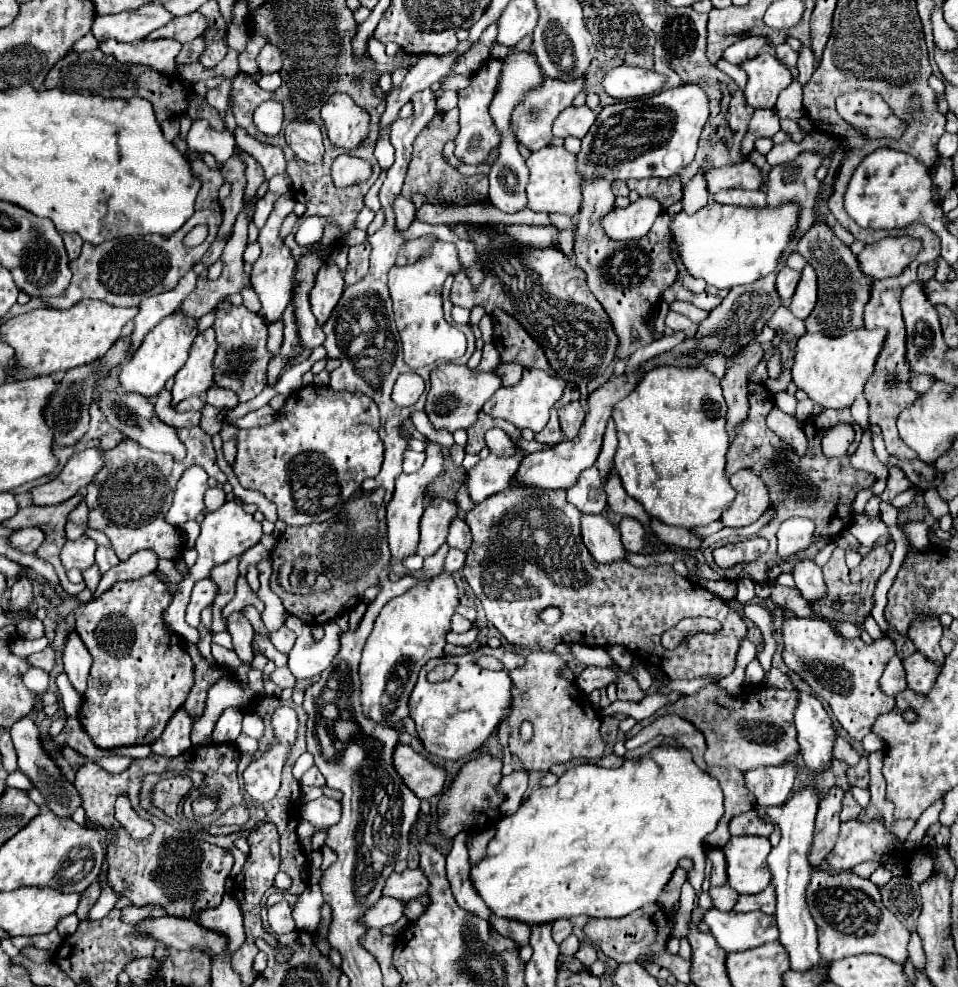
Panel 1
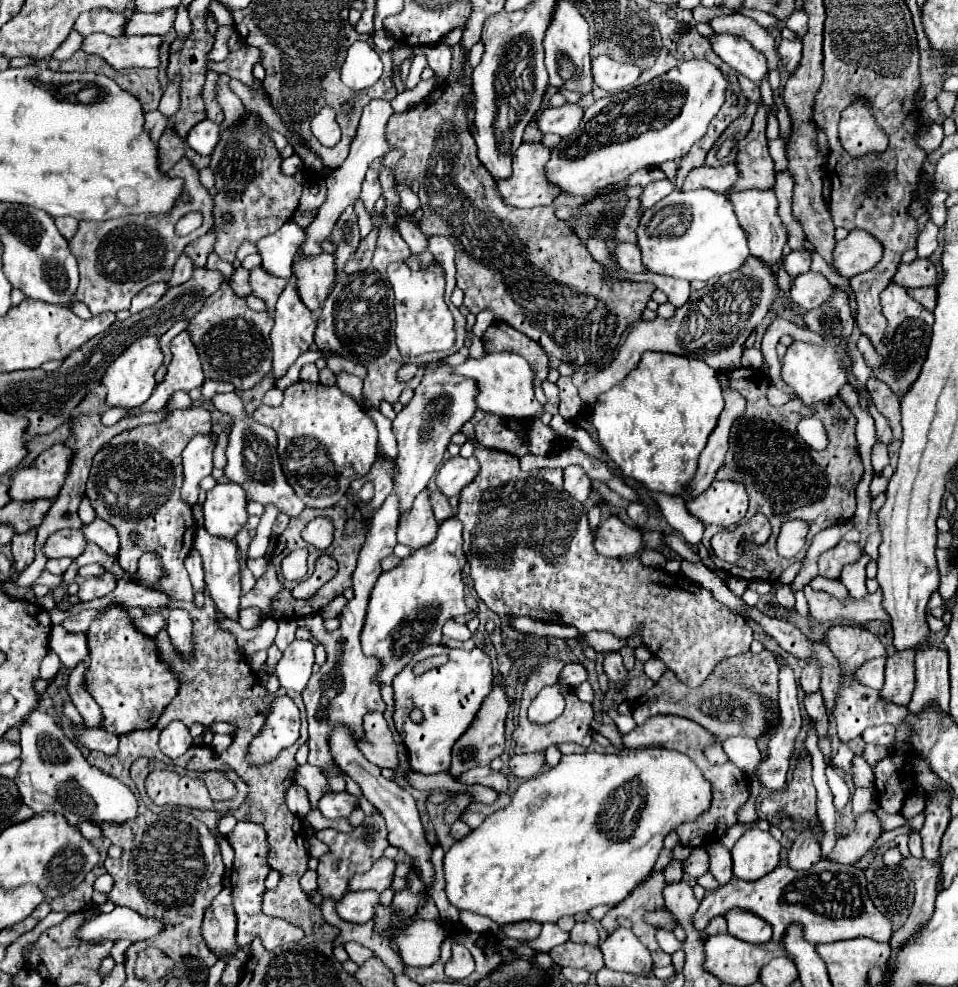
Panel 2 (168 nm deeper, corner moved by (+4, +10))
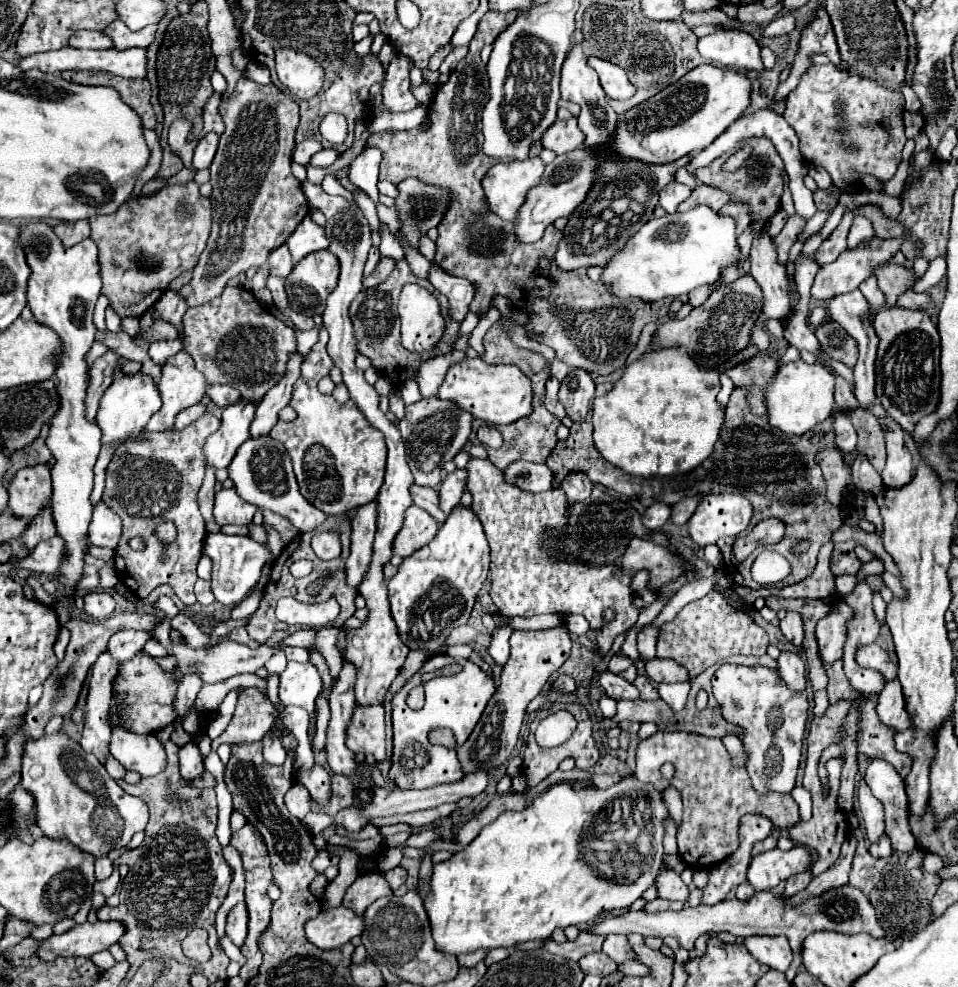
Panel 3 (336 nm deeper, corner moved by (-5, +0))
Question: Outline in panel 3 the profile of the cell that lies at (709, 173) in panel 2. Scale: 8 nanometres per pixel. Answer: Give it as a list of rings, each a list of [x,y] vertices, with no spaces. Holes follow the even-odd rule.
[[[700,184],[700,186],[696,186],[696,188],[692,190],[692,196],[678,206],[678,210],[684,212],[684,210],[690,210],[690,208],[700,206],[700,204],[710,206],[712,210],[720,210],[720,208],[722,208],[724,204],[728,204],[728,202],[730,202],[730,194],[728,194],[728,192],[718,190],[718,188],[714,188],[714,186]]]

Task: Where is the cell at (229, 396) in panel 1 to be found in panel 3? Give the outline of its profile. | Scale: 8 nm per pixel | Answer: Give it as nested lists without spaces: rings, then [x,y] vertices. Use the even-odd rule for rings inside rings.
[[[214,384],[214,386],[208,388],[206,394],[220,408],[226,408],[226,406],[230,406],[230,404],[234,404],[234,402],[240,400],[238,390],[234,390],[232,386],[226,386],[226,384]]]

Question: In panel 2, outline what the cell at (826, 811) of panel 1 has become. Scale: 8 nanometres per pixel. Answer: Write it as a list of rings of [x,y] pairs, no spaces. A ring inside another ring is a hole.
[[[811,830],[801,832],[801,836],[793,842],[787,860],[793,870],[809,870],[815,866],[821,860],[821,846],[817,836]]]

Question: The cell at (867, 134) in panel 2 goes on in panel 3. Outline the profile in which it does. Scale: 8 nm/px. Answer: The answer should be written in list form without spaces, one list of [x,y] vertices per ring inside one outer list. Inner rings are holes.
[[[830,64],[810,66],[786,98],[784,118],[800,138],[802,156],[828,170],[842,190],[854,184],[854,172],[872,174],[886,182],[896,174],[907,141],[904,132],[905,100],[872,80],[850,76]]]

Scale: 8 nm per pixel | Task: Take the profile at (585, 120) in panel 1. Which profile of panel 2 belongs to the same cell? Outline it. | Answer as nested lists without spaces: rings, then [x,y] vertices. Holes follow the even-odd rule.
[[[565,104],[561,108],[545,108],[541,114],[537,114],[537,126],[539,130],[553,132],[559,136],[569,136],[577,124],[581,122],[583,108],[579,104]]]

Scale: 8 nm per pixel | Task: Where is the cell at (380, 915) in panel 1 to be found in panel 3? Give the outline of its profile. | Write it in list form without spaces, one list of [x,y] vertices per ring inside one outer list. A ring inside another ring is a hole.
[[[340,906],[332,910],[322,910],[316,918],[306,922],[306,938],[318,948],[338,948],[350,942],[354,936],[362,936],[362,926],[366,926],[360,914]]]

